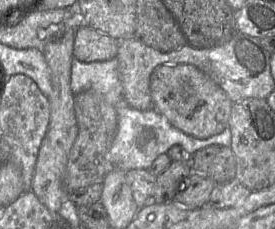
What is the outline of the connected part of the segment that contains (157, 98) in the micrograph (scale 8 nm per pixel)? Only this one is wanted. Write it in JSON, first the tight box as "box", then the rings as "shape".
{"box":[150,64,233,139],"shape":[[[163,64],[150,76],[152,107],[164,115],[175,128],[205,139],[223,132],[229,124],[233,101],[207,74],[190,64]]]}

